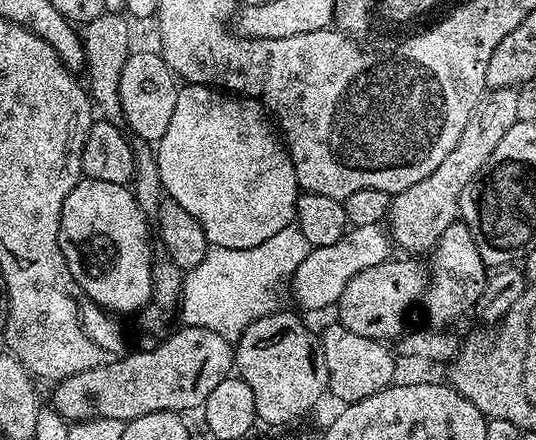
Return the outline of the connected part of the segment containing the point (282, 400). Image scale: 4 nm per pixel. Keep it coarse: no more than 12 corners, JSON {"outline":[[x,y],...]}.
{"outline":[[292,312],[234,344],[256,419],[288,424],[328,389],[321,341]]}

